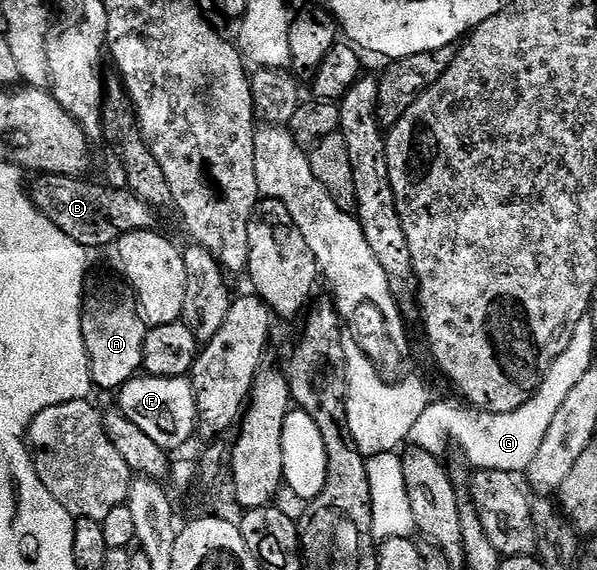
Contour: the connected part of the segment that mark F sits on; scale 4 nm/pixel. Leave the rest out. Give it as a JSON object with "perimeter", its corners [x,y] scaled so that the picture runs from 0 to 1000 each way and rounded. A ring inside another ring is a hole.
{"perimeter":[[[231,656],[201,681],[199,695],[199,721],[273,788],[303,786],[330,758],[327,691],[322,672],[308,660],[281,667]]]}

